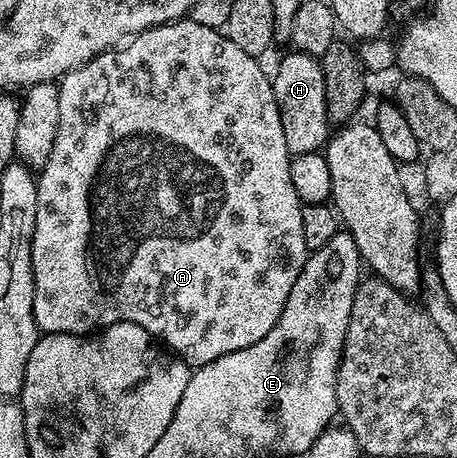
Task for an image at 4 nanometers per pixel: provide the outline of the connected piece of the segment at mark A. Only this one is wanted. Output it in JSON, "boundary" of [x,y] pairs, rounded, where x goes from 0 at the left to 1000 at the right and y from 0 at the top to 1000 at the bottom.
{"boundary":[[[418,39],[379,44],[372,52],[352,52],[302,72],[300,79],[278,85],[265,100],[252,100],[239,114],[221,114],[184,135],[171,148],[160,148],[149,164],[125,177],[127,221],[131,223],[131,275],[123,275],[123,306],[114,310],[114,332],[105,336],[105,354],[81,378],[83,430],[79,432],[79,502],[70,511],[70,598],[74,600],[74,701],[85,727],[98,729],[182,729],[204,727],[208,721],[234,716],[256,699],[278,699],[291,707],[315,712],[370,766],[392,775],[418,799],[440,799],[455,790],[473,790],[490,773],[508,773],[516,764],[534,764],[551,755],[551,747],[569,747],[595,712],[613,694],[621,677],[621,659],[630,659],[630,642],[639,633],[639,616],[656,598],[674,557],[665,528],[665,476],[661,474],[663,441],[648,432],[648,413],[639,408],[639,380],[635,378],[635,345],[639,334],[630,328],[630,310],[621,310],[621,275],[613,275],[613,240],[604,231],[604,205],[593,168],[571,148],[567,124],[534,118],[516,92],[497,83],[492,68],[475,59],[440,55]]]}

